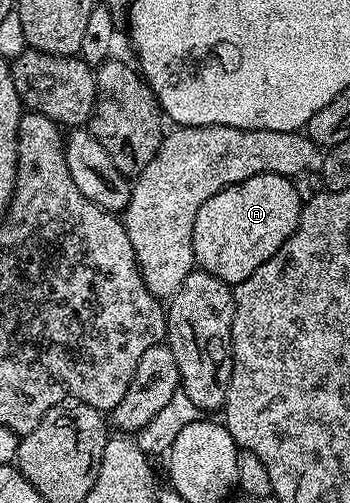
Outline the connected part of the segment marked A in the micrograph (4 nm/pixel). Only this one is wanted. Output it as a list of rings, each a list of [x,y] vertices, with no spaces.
[[[260,174],[215,192],[215,196],[211,196],[211,200],[207,200],[207,204],[203,204],[203,208],[199,208],[199,213],[195,216],[194,263],[211,276],[230,284],[247,280],[247,276],[251,276],[251,272],[255,272],[259,264],[271,260],[271,256],[279,252],[279,248],[301,222],[303,197],[297,191],[297,184],[294,179],[284,178],[281,174]]]

